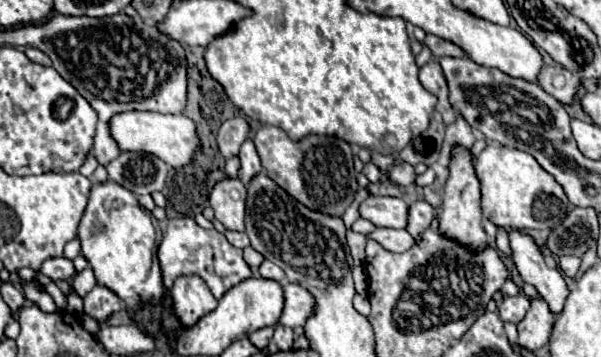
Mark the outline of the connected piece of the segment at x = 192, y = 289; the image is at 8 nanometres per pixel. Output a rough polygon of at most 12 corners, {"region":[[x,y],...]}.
{"region":[[199,275],[171,287],[173,309],[185,327],[217,307]]}

